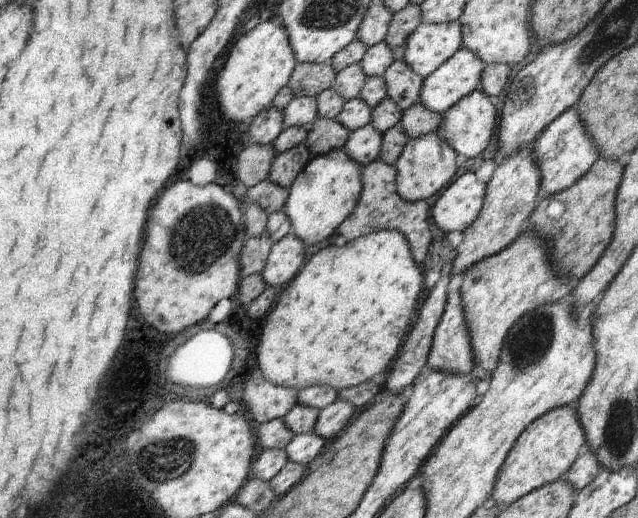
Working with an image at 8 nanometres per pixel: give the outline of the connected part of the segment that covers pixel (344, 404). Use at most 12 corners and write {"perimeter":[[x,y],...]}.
{"perimeter":[[340,399],[319,410],[313,432],[337,438],[355,408]]}

